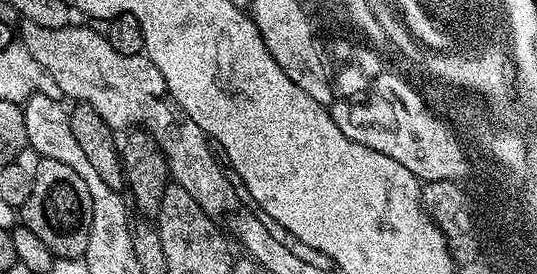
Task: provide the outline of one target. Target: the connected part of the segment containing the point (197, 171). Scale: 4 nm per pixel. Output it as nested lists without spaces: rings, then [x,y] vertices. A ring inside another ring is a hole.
[[[21,21],[18,38],[26,52],[30,52],[30,56],[34,56],[46,72],[50,72],[65,99],[90,104],[90,108],[94,108],[94,112],[98,112],[98,116],[102,116],[114,132],[128,132],[133,128],[145,130],[166,156],[171,181],[186,188],[186,192],[194,196],[196,203],[207,214],[231,215],[237,209],[237,183],[230,177],[221,159],[212,155],[213,147],[208,135],[166,97],[166,80],[162,72],[158,72],[156,65],[144,54],[122,56],[122,52],[114,52],[114,48],[110,48],[107,37],[101,31],[99,34],[79,24],[42,28],[42,24]]]

